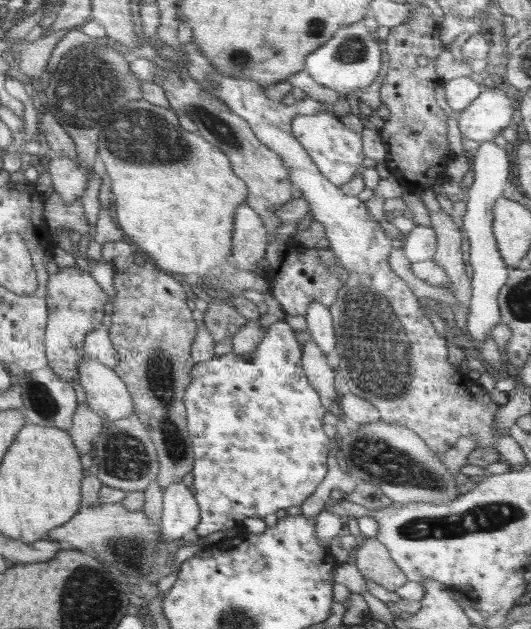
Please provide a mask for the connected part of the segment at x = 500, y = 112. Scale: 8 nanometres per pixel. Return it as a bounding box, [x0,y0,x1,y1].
[458,78,514,144]

